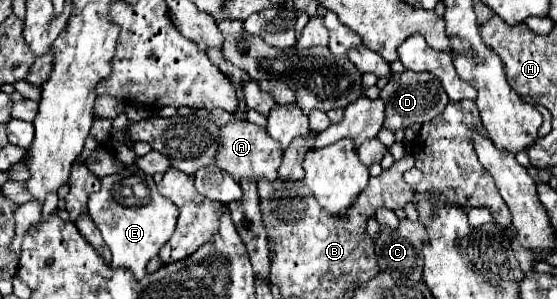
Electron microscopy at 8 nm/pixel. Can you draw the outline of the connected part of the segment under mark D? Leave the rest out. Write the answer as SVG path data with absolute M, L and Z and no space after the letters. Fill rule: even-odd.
M405 70L401 74L393 74L389 84L381 88L381 96L385 102L385 122L383 128L395 132L395 130L405 130L411 124L423 124L425 120L431 120L433 116L441 114L445 104L449 102L441 82L429 74L429 72L413 72Z

